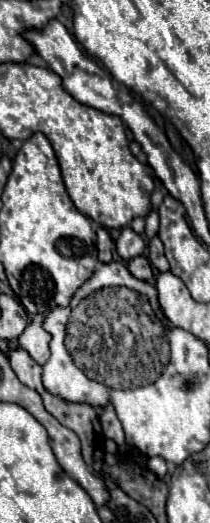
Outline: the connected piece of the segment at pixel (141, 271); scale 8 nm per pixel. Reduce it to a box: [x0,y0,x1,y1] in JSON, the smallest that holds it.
[127,256,153,280]

